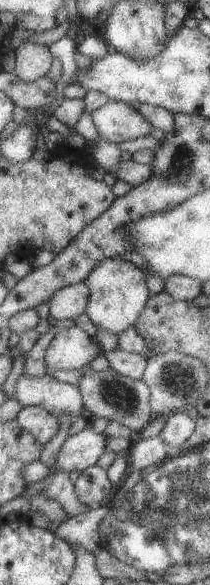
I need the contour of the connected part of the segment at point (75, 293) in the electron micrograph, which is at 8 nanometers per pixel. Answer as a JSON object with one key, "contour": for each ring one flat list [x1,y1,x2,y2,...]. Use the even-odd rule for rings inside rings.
{"contour":[[84,282,63,287,49,301,50,320,75,320,86,313,87,303,89,303,89,287]]}

